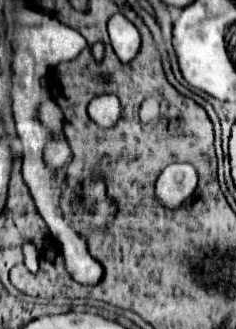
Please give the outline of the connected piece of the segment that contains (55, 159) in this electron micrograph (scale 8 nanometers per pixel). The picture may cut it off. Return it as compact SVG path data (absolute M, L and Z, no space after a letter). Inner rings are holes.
M55 139L55 141L51 141L51 143L47 145L47 149L45 149L45 161L47 161L51 167L65 167L69 157L71 157L71 149L69 149L67 141Z

